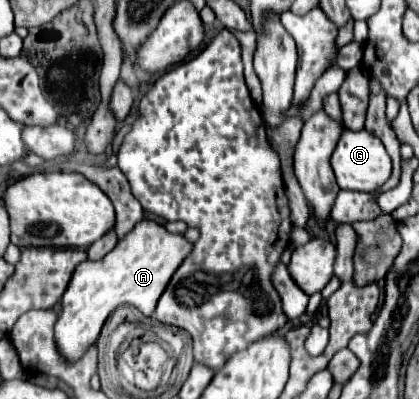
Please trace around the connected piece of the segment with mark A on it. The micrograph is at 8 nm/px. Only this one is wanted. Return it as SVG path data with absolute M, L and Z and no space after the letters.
M142 221L104 259L80 263L62 295L62 309L54 325L54 339L60 355L66 361L78 361L82 353L96 343L104 321L120 305L132 305L150 317L170 277L190 251L192 245L182 235L168 233L154 221Z

